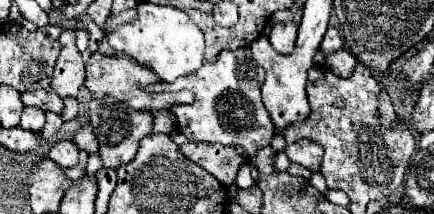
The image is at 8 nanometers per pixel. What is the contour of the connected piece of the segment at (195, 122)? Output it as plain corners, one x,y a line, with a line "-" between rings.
249,48
223,50
219,60
205,62
199,72
179,78
171,84
155,84
151,92
177,92
183,88
191,88
195,94
195,102
187,106
173,106
171,110
177,116
179,130
187,136
189,142
211,142
211,144
235,144
241,146
251,158
251,176
256,183
259,177
253,158
265,146
271,146
271,138
275,136
275,126
271,122
269,112
261,102
261,86
263,86
263,68
255,64

